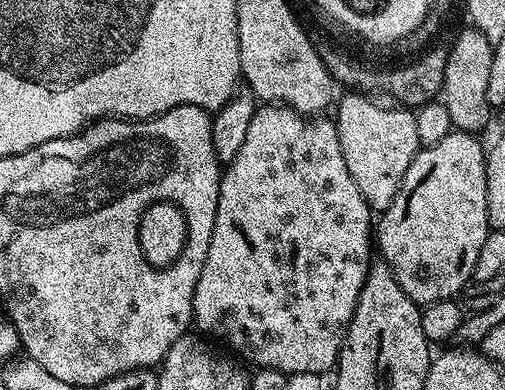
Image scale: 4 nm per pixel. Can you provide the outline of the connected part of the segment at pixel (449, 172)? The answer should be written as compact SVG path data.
M452 131L441 143L420 148L409 163L401 187L377 221L377 253L393 271L401 291L422 307L434 301L450 301L462 294L464 287L474 278L477 254L485 243L487 223L487 155L485 145L473 133Z

